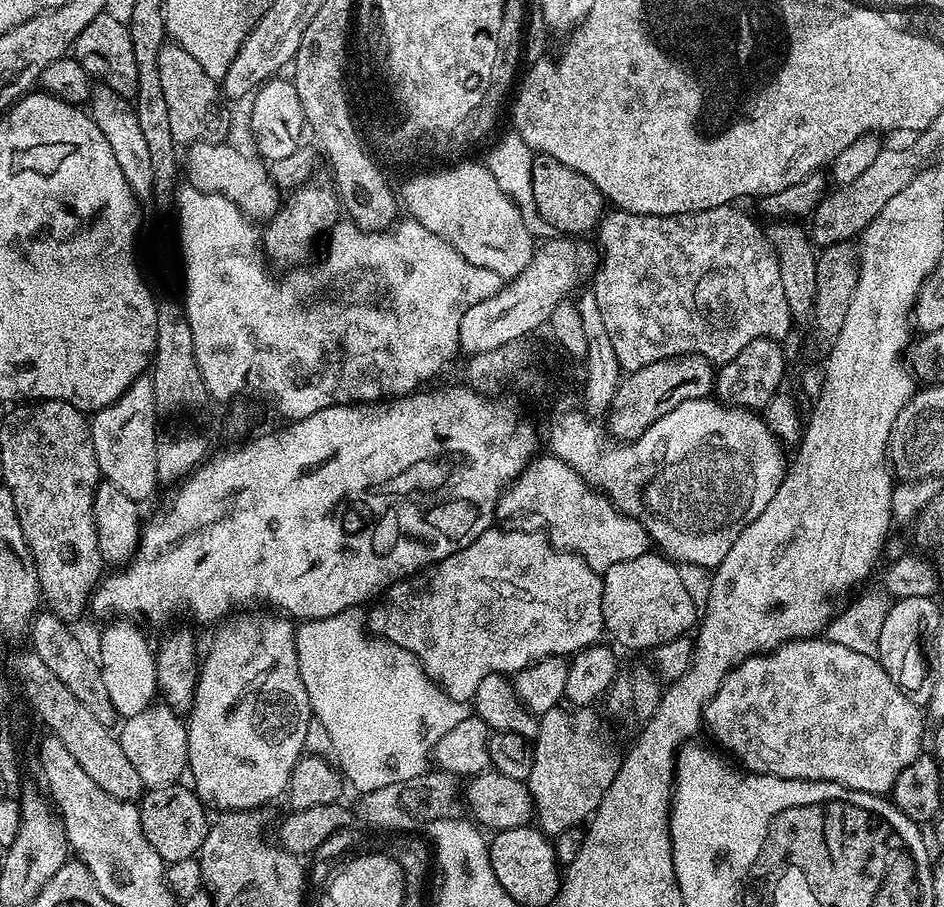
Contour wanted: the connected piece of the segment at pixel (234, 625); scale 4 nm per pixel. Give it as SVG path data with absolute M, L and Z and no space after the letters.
M241 611L215 629L208 657L203 657L198 668L192 711L186 716L191 787L205 805L213 804L216 810L225 812L256 810L274 796L285 795L288 779L305 751L307 723L313 718L310 698L298 670L297 625L284 614L255 616L252 612L255 611Z

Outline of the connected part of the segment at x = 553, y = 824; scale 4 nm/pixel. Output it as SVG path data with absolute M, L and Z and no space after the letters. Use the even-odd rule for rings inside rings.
M557 706L539 717L540 729L534 738L532 765L526 777L528 793L532 795L534 820L541 832L549 838L555 838L566 830L583 825L602 802L610 782L620 769L621 749L612 748L606 737L600 736L600 720L588 706L573 710L568 706Z

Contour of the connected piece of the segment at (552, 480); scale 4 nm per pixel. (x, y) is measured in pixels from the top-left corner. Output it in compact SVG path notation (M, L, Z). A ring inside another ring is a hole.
M540 454L528 461L520 475L504 489L498 512L501 517L511 512L537 512L544 519L546 535L555 547L577 553L601 574L614 562L638 558L650 548L650 537L639 520L624 515L607 496L585 484L567 464L551 454Z

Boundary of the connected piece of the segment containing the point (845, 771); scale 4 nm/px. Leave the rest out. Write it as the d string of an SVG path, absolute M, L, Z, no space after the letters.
M826 638L790 640L767 654L750 656L738 667L731 668L722 686L718 686L714 698L710 698L710 702L704 707L704 724L716 735L716 740L722 747L729 748L745 764L741 765L749 773L780 776L783 780L829 780L854 790L888 794L895 786L898 774L902 774L902 770L906 770L906 766L910 766L910 762L914 762L922 754L920 743L924 740L926 716L921 705L919 708L912 700L915 699L903 692L890 678L890 674L886 674L876 656L860 654L858 650L850 650L849 647L840 646L838 642L830 642Z

